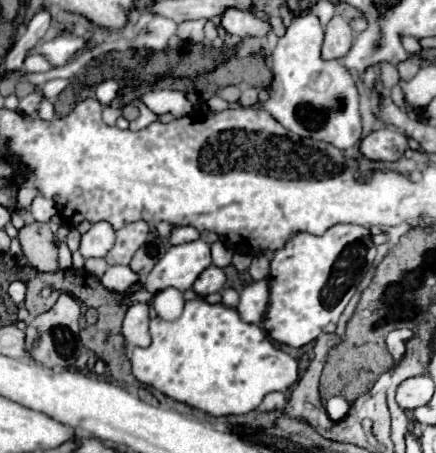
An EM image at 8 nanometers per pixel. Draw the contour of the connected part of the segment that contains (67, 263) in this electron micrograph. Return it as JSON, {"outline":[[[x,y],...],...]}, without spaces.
{"outline":[[[56,241],[58,246],[59,269],[65,271],[72,268],[72,252],[64,241]]]}

